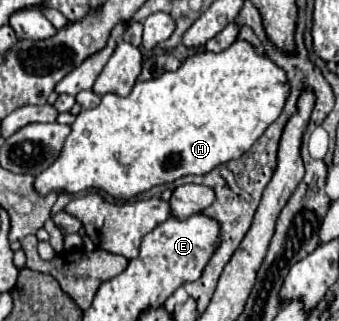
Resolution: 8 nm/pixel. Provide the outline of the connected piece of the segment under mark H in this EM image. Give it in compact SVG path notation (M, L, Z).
M237 40L233 42L227 50L215 54L215 52L199 52L191 58L187 58L179 70L175 72L165 72L163 76L155 78L155 80L147 80L147 82L137 82L135 88L131 90L129 96L119 96L119 94L105 94L101 98L101 104L97 108L91 108L91 110L81 110L79 116L75 118L75 122L71 124L71 134L67 136L65 144L63 144L63 152L59 154L59 160L55 160L55 164L51 164L51 168L43 170L41 174L35 176L35 190L39 192L39 196L45 196L49 192L65 192L65 194L77 194L77 192L83 192L83 190L103 190L107 192L109 196L117 198L117 200L129 200L129 198L135 198L147 190L151 190L153 186L159 186L159 184L169 184L181 176L187 176L187 174L207 174L211 172L213 168L217 168L219 164L225 164L229 160L237 160L241 158L253 144L255 140L267 130L269 124L273 124L283 106L285 106L285 100L289 96L289 82L287 82L287 76L283 70L277 68L277 64L273 64L267 56L263 54L255 54L255 48L243 40Z

